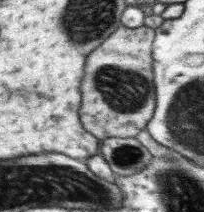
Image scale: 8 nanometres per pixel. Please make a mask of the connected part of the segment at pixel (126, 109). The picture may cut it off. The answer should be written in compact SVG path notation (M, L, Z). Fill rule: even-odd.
M120 26L108 39L92 53L92 61L88 61L88 77L84 77L84 105L80 115L84 117L84 127L99 139L109 137L134 137L137 138L153 118L157 105L155 79L154 40L156 30L152 27L142 26L136 29Z

